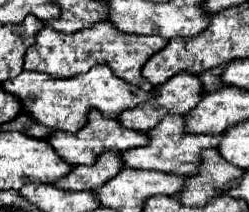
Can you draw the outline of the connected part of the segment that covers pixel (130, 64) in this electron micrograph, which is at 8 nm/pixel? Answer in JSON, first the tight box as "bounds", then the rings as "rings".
{"bounds":[25,21,169,91],"rings":[[[109,21],[97,23],[91,29],[83,29],[77,33],[61,33],[51,27],[43,27],[37,35],[37,43],[27,49],[25,53],[25,71],[39,71],[55,77],[73,77],[79,73],[89,71],[93,65],[103,63],[109,65],[109,69],[121,77],[123,81],[141,87],[143,91],[151,91],[151,83],[143,79],[141,67],[147,63],[151,55],[161,51],[169,41],[157,35],[127,35],[117,31],[117,27],[111,27]]]}

